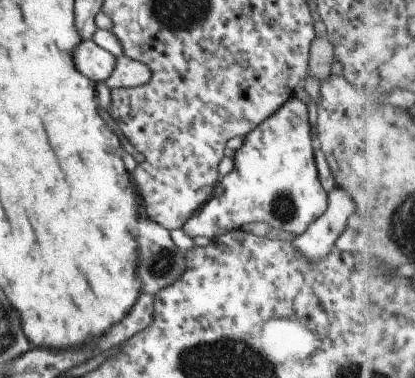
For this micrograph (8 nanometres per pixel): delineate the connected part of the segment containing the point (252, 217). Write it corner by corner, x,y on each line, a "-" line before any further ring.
292,96
271,117
265,119
244,137
243,145
235,152
233,170
220,179
223,184
223,195
213,195
200,211
196,211
185,221
182,227
185,234
192,238
196,235
205,235
213,240
228,231
261,222
300,236
308,224
325,213
328,206
327,193
319,182
312,143
313,135
307,106

